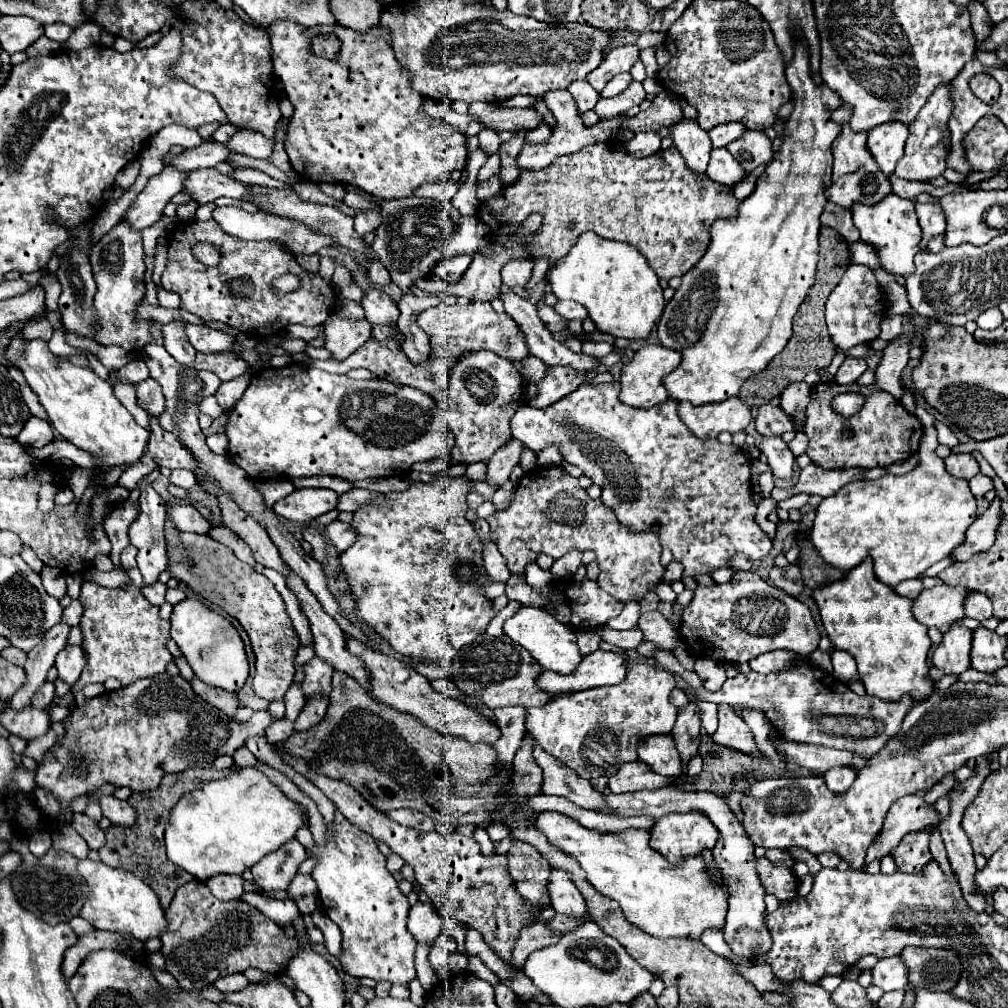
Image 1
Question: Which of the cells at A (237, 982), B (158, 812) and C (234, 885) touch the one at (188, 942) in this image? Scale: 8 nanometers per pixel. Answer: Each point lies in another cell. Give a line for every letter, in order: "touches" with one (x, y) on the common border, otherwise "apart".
A: touches (226, 975)
B: touches (175, 893)
C: touches (217, 897)

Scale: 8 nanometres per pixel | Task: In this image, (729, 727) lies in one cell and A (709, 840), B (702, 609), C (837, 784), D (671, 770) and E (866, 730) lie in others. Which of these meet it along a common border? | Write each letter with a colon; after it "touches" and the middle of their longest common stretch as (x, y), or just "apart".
A: apart
B: apart
C: apart
D: apart
E: touches (729, 705)

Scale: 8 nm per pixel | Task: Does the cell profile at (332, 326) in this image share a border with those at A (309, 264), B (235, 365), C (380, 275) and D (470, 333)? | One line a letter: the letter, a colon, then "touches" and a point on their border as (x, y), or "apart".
A: apart
B: apart
C: apart
D: touches (353, 351)

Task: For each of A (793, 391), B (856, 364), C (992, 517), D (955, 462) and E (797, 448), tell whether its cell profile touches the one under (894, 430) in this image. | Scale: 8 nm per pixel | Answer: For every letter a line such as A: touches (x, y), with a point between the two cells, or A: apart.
A: touches (806, 408)
B: touches (843, 384)
C: apart
D: apart
E: touches (807, 440)

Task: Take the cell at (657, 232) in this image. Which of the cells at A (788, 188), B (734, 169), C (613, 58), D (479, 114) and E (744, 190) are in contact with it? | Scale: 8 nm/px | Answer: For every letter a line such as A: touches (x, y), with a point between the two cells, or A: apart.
A: touches (709, 238)
B: touches (717, 182)
C: apart
D: apart
E: touches (734, 195)

